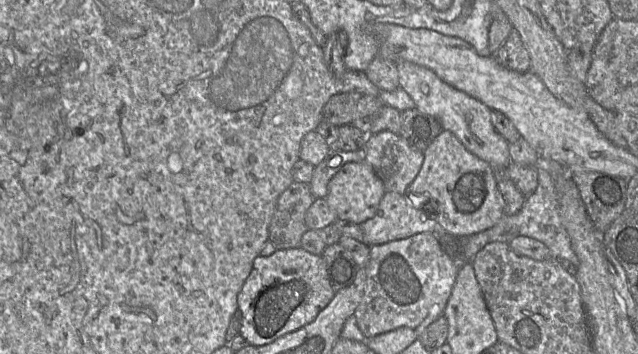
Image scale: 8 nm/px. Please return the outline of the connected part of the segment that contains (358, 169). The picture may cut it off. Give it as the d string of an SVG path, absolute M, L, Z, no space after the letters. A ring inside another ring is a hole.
M349 162L343 165L328 183L328 194L325 199L338 219L360 225L374 217L384 194L383 182L369 164Z

